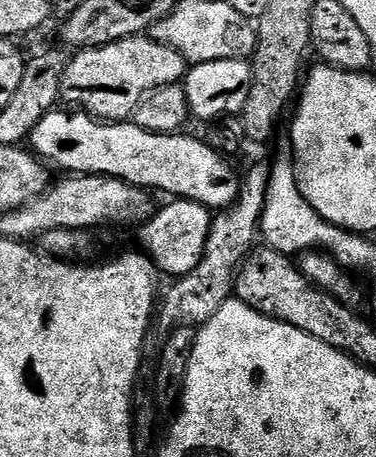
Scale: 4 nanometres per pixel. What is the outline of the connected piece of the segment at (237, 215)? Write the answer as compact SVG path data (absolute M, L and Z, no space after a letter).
M257 163L250 169L239 183L237 199L232 207L221 209L212 216L209 225L205 252L199 265L191 272L174 278L173 283L165 291L165 296L160 296L159 306L155 311L155 323L162 332L168 333L176 327L192 327L205 323L234 294L237 269L245 262L245 256L254 250L259 239L261 214L265 208L265 198L269 188L269 167Z

